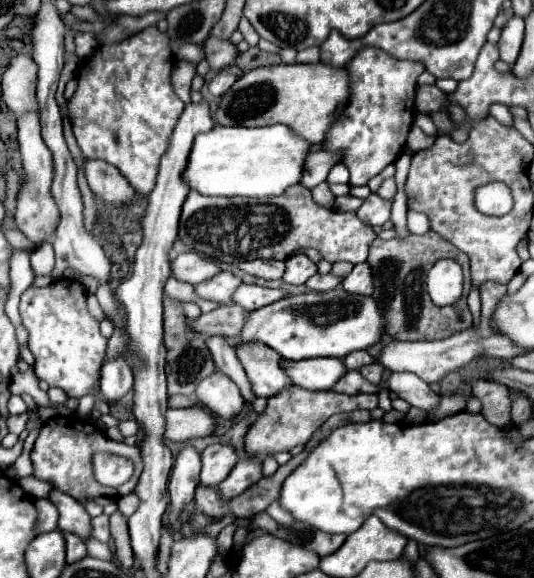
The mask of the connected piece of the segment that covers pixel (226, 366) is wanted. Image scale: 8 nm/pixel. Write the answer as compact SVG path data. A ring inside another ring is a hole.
M212 336L212 338L208 338L206 344L208 344L208 350L212 354L212 360L214 360L216 368L220 372L224 372L226 376L230 376L238 384L244 400L252 402L254 394L250 392L250 382L246 378L246 372L244 372L242 364L238 362L238 358L236 358L234 348L230 346L230 342L224 336Z

